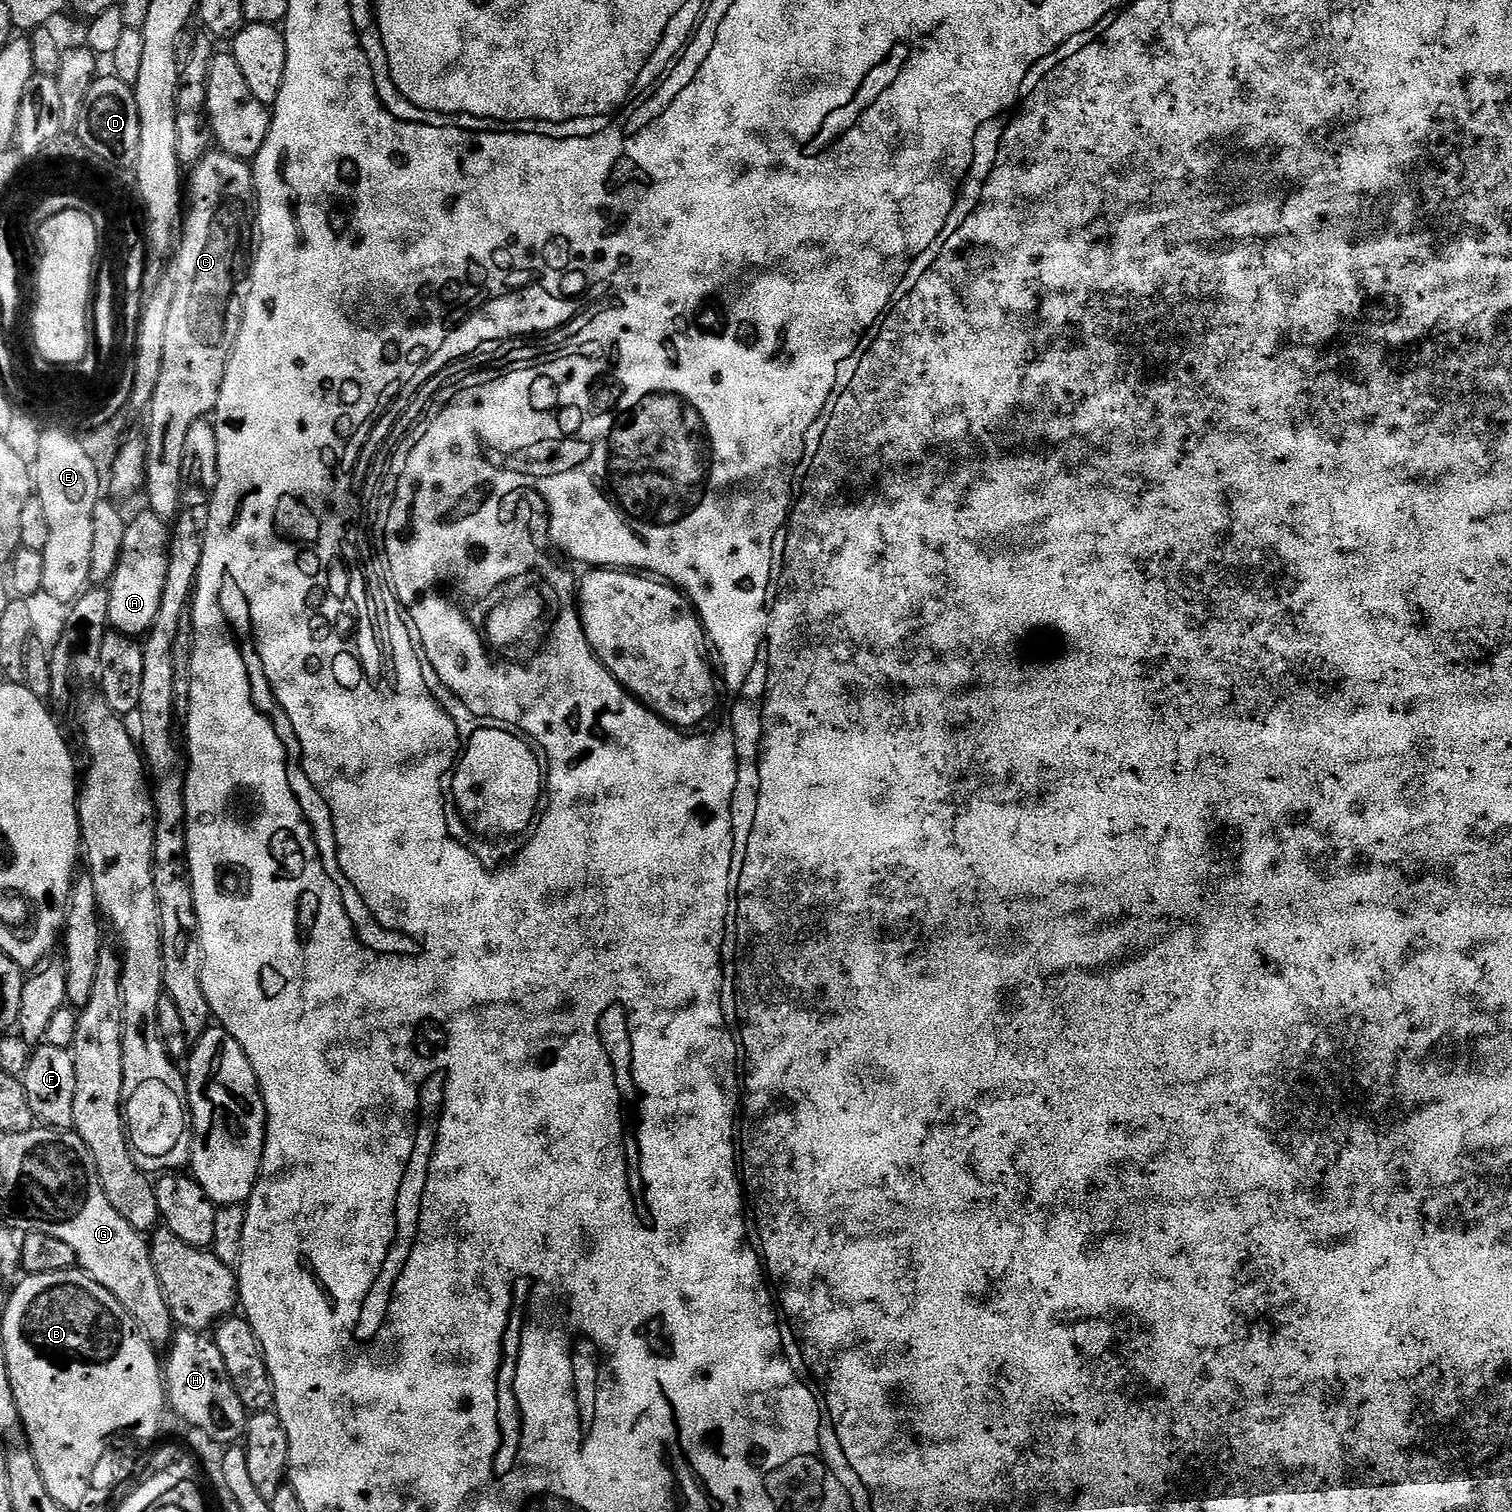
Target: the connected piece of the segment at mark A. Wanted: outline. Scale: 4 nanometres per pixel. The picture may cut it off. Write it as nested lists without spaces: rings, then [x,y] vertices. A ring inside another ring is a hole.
[[[151,510],[143,511],[128,520],[126,538],[122,540],[120,562],[108,588],[109,625],[120,635],[133,638],[140,638],[151,632],[158,618],[166,590],[168,553],[172,542],[169,521],[158,518],[158,514]]]

